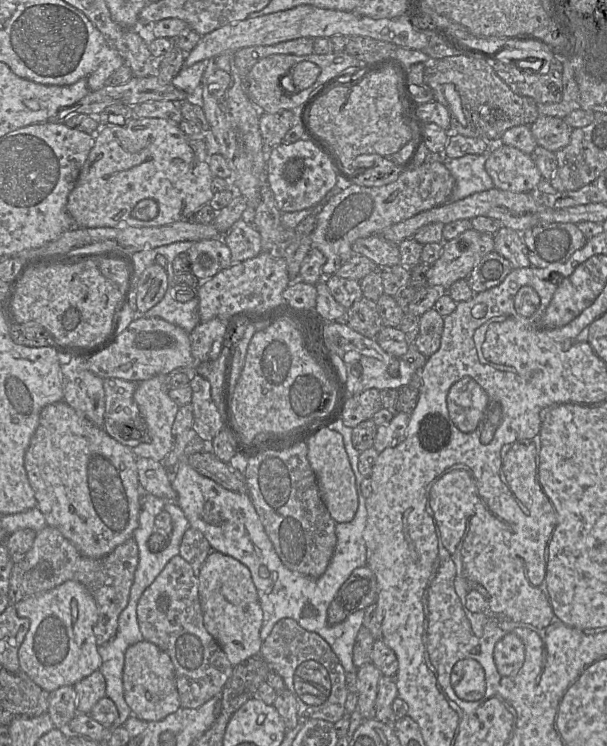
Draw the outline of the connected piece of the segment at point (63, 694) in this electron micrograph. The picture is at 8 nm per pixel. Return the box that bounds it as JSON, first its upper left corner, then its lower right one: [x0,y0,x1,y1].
[48,686,77,730]

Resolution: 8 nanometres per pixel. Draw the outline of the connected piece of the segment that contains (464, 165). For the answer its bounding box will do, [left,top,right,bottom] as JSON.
[442,154,494,202]

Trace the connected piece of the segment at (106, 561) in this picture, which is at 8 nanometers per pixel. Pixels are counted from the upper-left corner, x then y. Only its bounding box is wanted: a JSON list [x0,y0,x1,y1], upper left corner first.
[18,525,138,646]

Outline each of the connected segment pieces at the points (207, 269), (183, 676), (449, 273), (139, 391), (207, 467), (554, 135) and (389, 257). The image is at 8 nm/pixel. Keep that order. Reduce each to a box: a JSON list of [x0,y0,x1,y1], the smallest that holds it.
[[187,236,232,280],[137,554,233,708],[427,229,494,290],[131,374,179,462],[187,452,248,493],[530,115,573,152],[352,235,400,269]]

